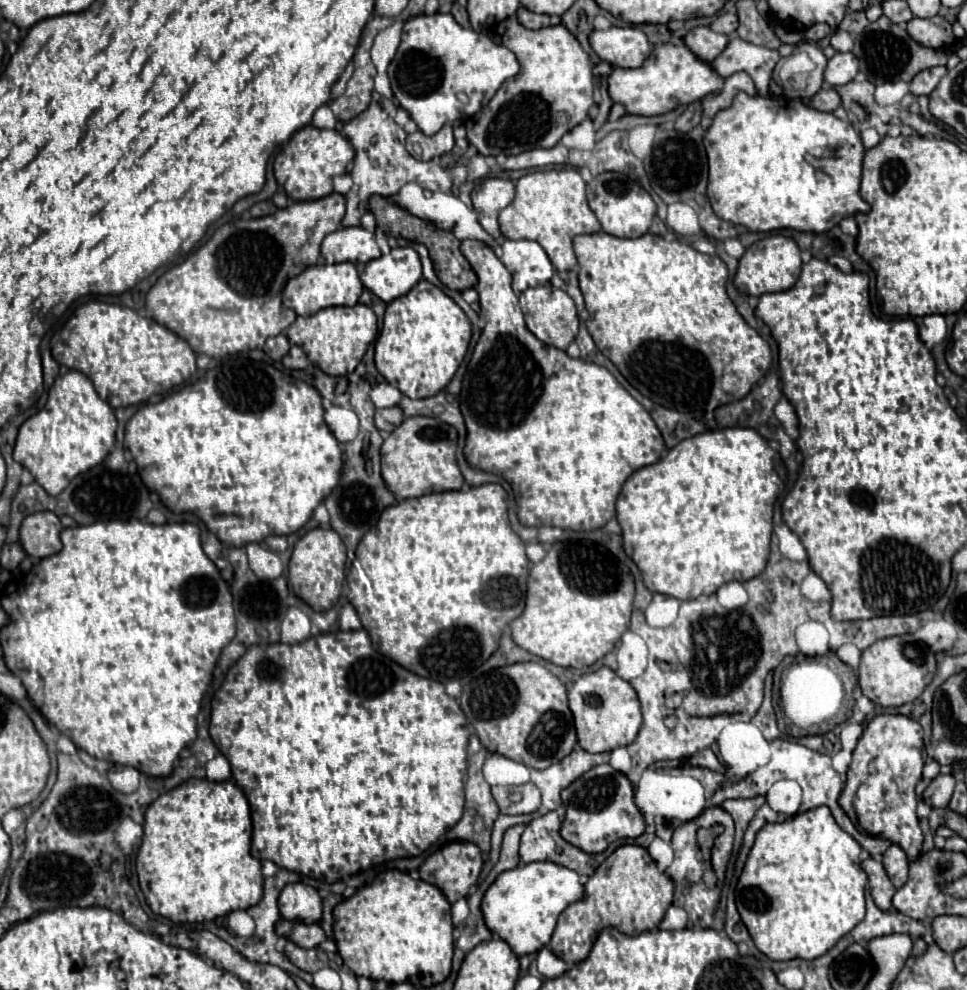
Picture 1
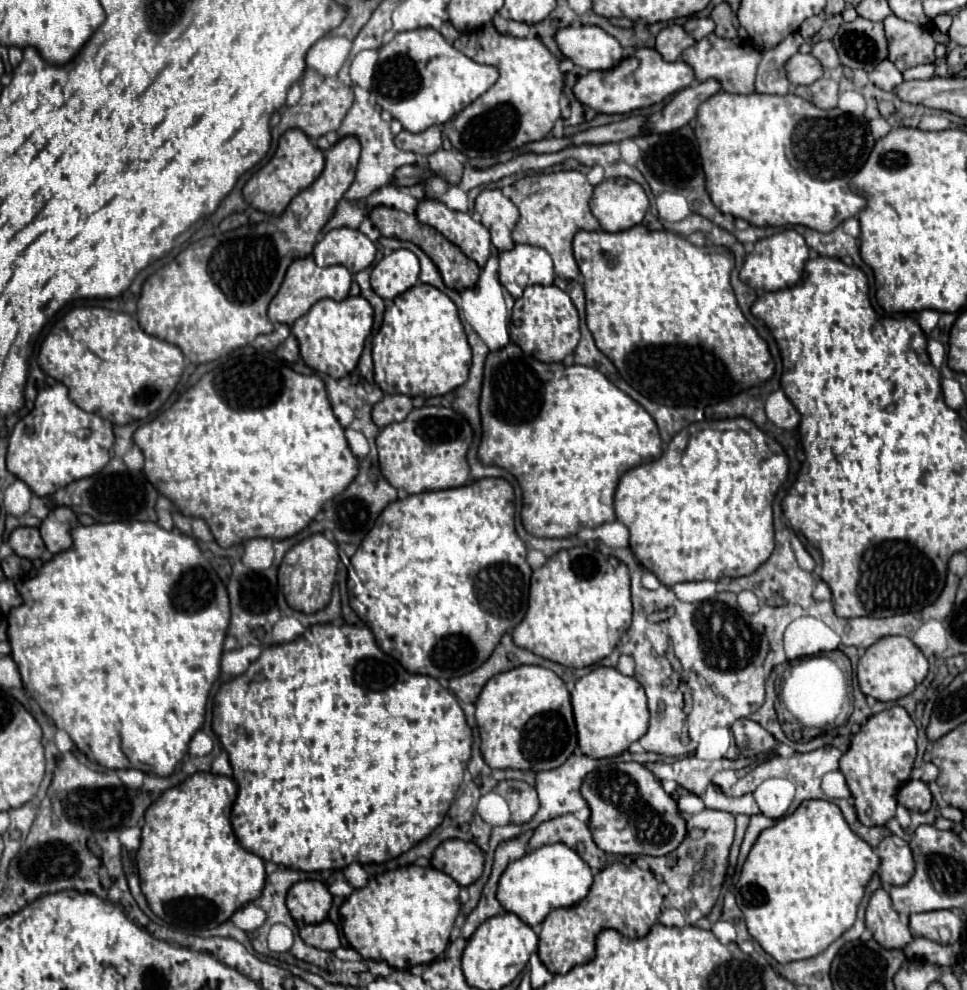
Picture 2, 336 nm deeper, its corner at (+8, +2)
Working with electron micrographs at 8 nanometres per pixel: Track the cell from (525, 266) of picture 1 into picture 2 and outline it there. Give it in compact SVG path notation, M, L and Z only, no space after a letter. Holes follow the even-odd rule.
M516 244L514 250L500 252L498 278L512 298L520 298L522 288L526 286L532 284L550 286L554 282L552 258L544 248Z

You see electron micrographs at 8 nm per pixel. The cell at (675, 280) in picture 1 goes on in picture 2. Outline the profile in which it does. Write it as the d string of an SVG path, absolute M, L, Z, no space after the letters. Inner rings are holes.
M694 212L680 222L668 224L668 230L652 232L640 224L614 234L604 230L580 230L574 236L574 258L580 266L586 292L586 324L598 350L612 360L620 376L642 396L666 406L694 406L704 410L706 406L730 400L738 392L770 380L774 374L774 360L768 344L754 330L754 326L762 326L760 320L750 314L756 292L746 288L746 284L734 276L734 290L742 308L740 310L730 286L734 258L742 262L746 256L744 246L728 230L718 228L708 218ZM696 230L708 232L712 244L698 248L684 238ZM610 258L616 258L616 264L610 264Z

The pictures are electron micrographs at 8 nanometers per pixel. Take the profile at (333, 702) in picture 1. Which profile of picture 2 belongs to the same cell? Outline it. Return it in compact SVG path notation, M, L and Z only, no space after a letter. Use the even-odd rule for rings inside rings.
M314 624L304 630L304 634L288 644L276 644L262 650L260 658L250 664L250 668L238 678L224 684L216 694L212 730L220 738L224 750L230 756L234 770L234 780L238 784L238 798L232 806L232 828L242 848L274 864L286 868L296 868L304 872L316 870L342 870L352 862L370 864L392 860L414 844L424 840L446 816L470 760L472 750L472 730L466 724L464 712L456 696L442 688L440 682L432 676L408 674L398 660L384 654L370 628L360 628L352 624Z

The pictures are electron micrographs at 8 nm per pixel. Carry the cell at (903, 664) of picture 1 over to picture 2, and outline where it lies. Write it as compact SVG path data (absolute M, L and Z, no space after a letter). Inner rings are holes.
M886 636L872 644L858 662L858 684L866 696L876 700L898 700L910 694L928 674L928 660L906 636Z

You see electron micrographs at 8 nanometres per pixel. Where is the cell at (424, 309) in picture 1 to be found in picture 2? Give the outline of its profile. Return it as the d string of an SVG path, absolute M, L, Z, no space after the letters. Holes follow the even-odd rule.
M416 284L392 302L388 302L384 312L384 322L372 340L374 358L374 380L386 394L406 394L406 396L442 396L468 380L468 368L472 352L462 328L458 308L454 302L430 284Z

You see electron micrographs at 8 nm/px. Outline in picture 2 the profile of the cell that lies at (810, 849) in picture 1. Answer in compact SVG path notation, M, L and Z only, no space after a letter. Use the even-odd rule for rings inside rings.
M806 800L794 814L784 816L772 828L764 830L752 846L740 880L736 900L744 914L750 936L780 964L812 958L838 940L856 920L872 874L880 868L874 848L850 830L840 808L830 800Z

